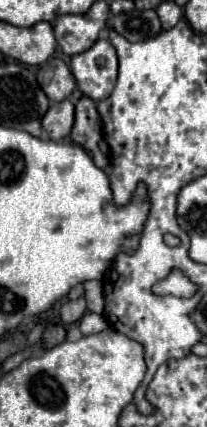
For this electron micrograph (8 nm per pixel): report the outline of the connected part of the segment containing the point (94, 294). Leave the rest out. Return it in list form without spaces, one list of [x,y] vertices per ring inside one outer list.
[[[87,281],[85,283],[85,299],[87,309],[93,313],[103,313],[103,284],[101,281]]]

